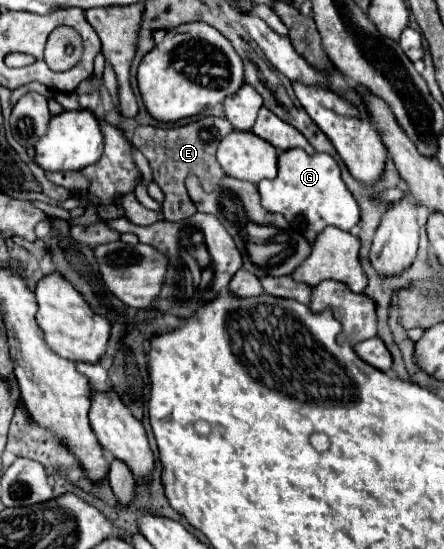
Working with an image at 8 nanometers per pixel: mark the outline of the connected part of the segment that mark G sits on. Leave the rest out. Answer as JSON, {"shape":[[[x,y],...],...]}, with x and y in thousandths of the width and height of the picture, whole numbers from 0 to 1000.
{"shape":[[[680,270],[640,273],[626,284],[626,321],[617,328],[581,332],[590,375],[604,386],[631,386],[653,412],[676,423],[698,444],[734,412],[793,419],[811,401],[811,383],[788,346],[779,342],[757,291],[734,277],[694,284]]]}

